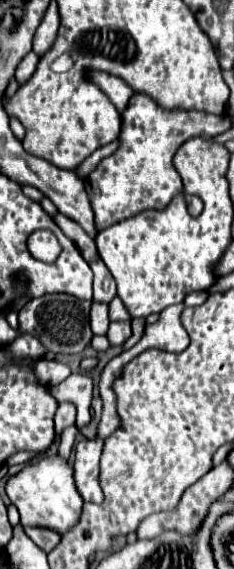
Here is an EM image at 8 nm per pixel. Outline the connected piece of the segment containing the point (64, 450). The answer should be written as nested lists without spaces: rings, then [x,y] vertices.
[[[74,424],[62,430],[62,434],[60,434],[60,446],[58,446],[58,454],[60,454],[60,456],[66,456],[66,458],[70,456],[72,446],[74,446],[78,434],[80,434],[80,430],[78,430]]]

